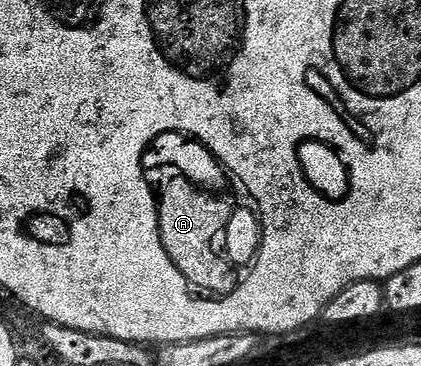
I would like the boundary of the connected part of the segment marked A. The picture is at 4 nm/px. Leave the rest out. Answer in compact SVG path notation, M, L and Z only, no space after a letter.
M172 176L172 181L158 194L159 230L161 243L173 259L177 271L188 285L207 289L224 289L233 283L231 261L225 259L223 248L227 242L227 228L233 212L223 197L214 197L202 185L194 185L188 177Z

